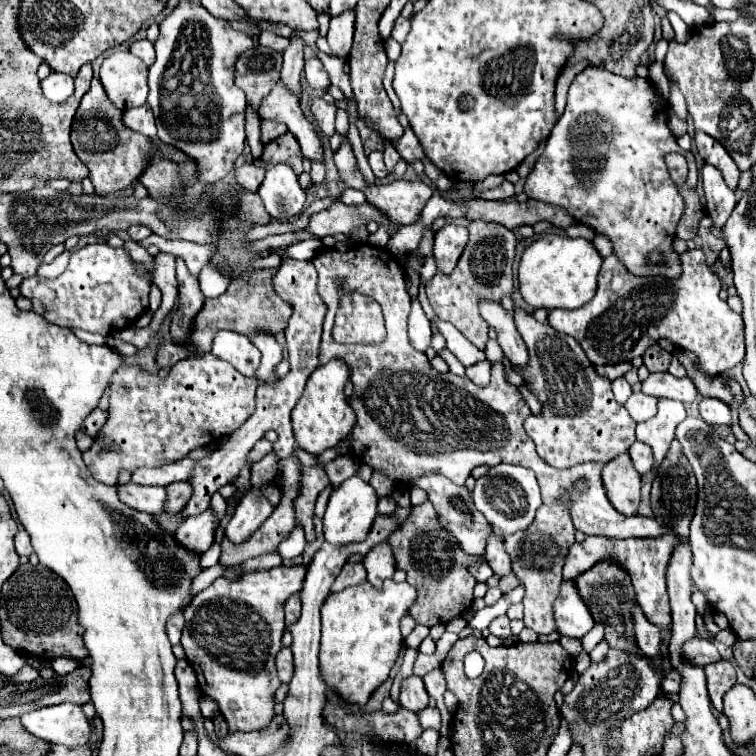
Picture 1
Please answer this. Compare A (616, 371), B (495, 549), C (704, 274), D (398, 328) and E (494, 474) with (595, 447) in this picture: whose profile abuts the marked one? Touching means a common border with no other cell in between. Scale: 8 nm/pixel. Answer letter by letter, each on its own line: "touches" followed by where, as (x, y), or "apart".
A: touches (601, 375)
B: apart
C: touches (575, 340)
D: touches (546, 460)
E: apart

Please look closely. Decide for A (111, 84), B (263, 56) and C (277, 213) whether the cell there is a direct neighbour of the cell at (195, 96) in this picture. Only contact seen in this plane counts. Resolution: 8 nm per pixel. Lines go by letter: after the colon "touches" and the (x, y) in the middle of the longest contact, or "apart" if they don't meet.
A: touches (147, 85)
B: touches (234, 74)
C: apart

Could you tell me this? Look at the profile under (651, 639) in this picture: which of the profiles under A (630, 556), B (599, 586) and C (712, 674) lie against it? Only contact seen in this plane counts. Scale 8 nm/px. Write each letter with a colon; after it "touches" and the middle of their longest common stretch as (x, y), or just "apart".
A: touches (647, 617)
B: touches (634, 630)
C: apart

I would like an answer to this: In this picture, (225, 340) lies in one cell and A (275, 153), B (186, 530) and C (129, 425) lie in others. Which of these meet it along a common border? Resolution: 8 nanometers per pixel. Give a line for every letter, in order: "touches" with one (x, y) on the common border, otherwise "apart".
A: apart
B: apart
C: touches (231, 365)

